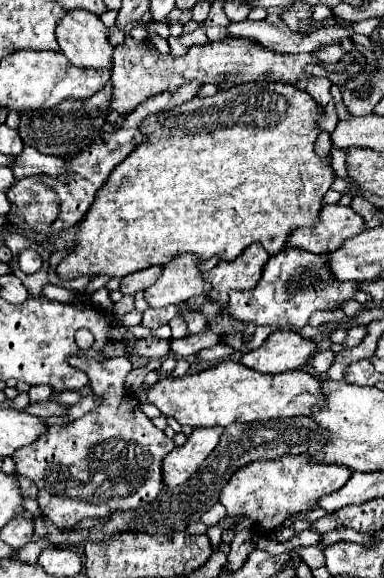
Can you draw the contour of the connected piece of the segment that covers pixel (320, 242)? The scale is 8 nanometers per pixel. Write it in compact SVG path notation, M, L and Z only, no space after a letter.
M325 205L321 209L317 227L297 229L289 237L289 247L301 247L313 253L331 253L347 239L365 231L365 219L351 209L351 205Z

